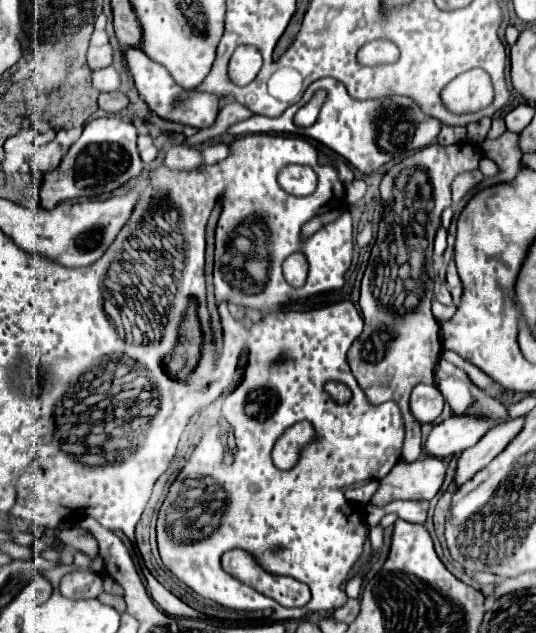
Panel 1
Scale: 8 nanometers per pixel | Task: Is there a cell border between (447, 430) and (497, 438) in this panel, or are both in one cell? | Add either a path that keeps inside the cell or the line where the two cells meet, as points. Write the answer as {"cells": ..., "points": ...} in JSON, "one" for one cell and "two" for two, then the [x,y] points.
{"cells":"two","points":[[461,454],[462,451],[474,447],[491,430],[495,422]]}

